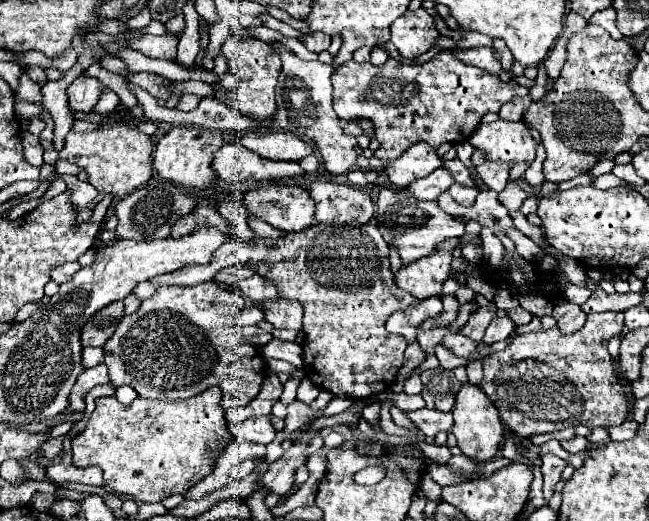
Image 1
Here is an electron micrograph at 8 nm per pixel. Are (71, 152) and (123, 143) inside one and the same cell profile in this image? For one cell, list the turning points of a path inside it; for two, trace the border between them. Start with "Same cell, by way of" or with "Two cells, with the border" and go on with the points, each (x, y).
Same cell, by way of (100, 152), (121, 151)

